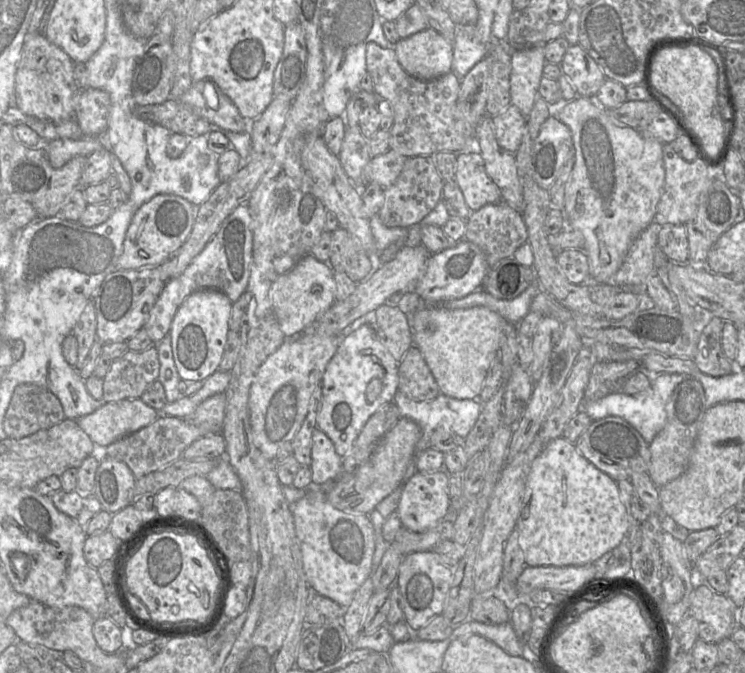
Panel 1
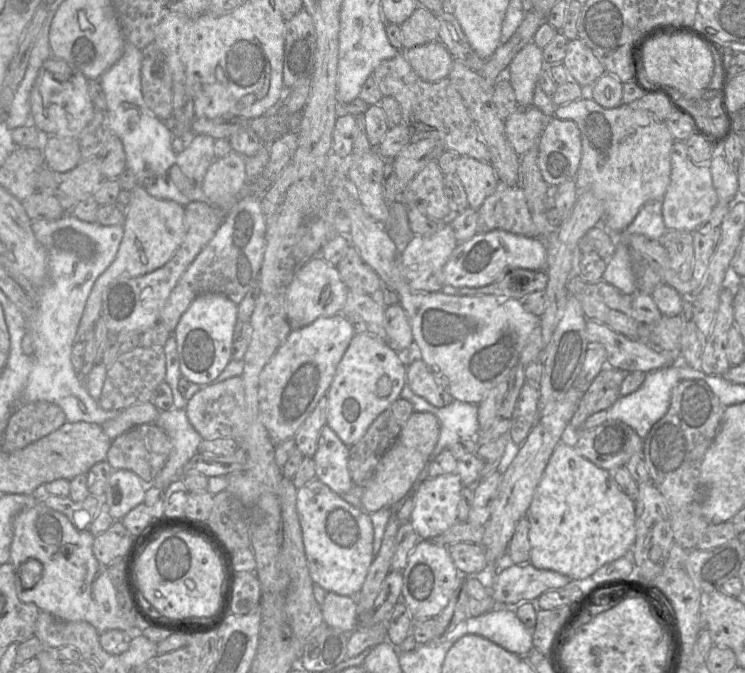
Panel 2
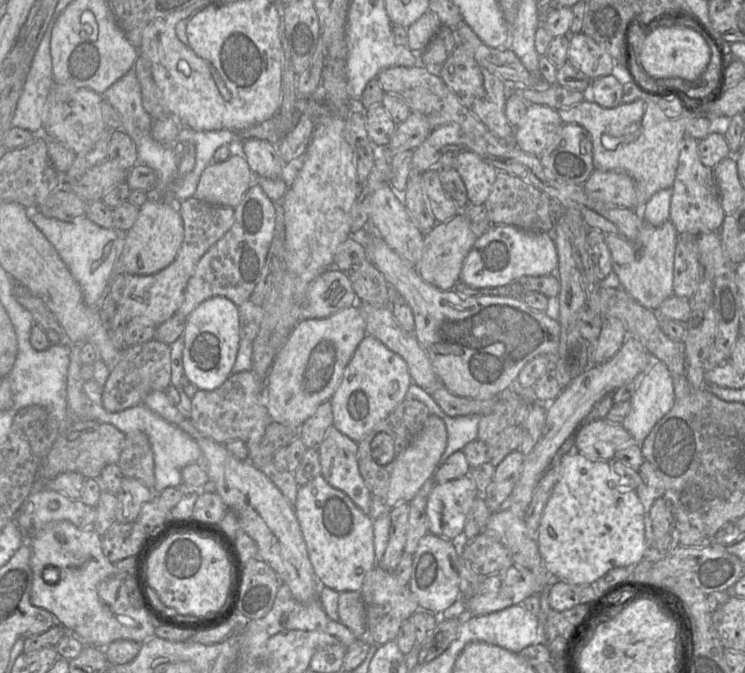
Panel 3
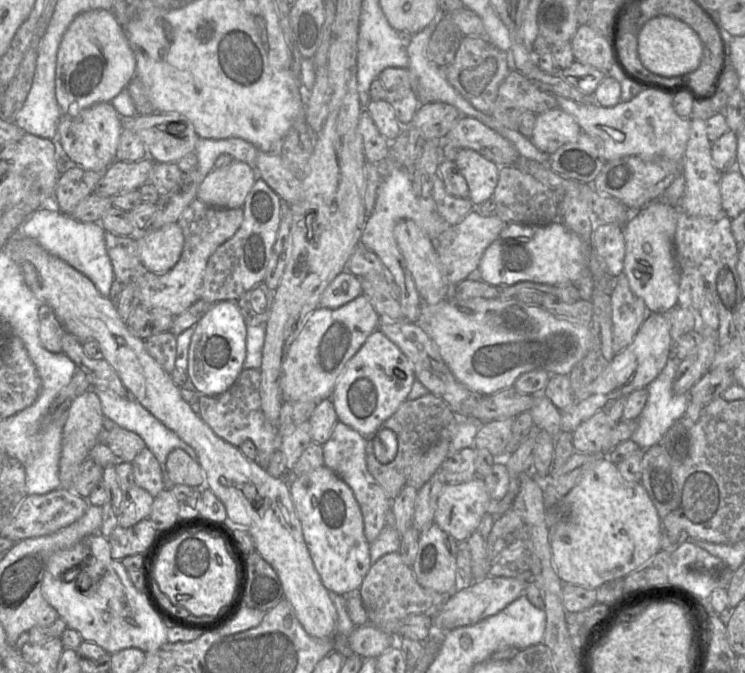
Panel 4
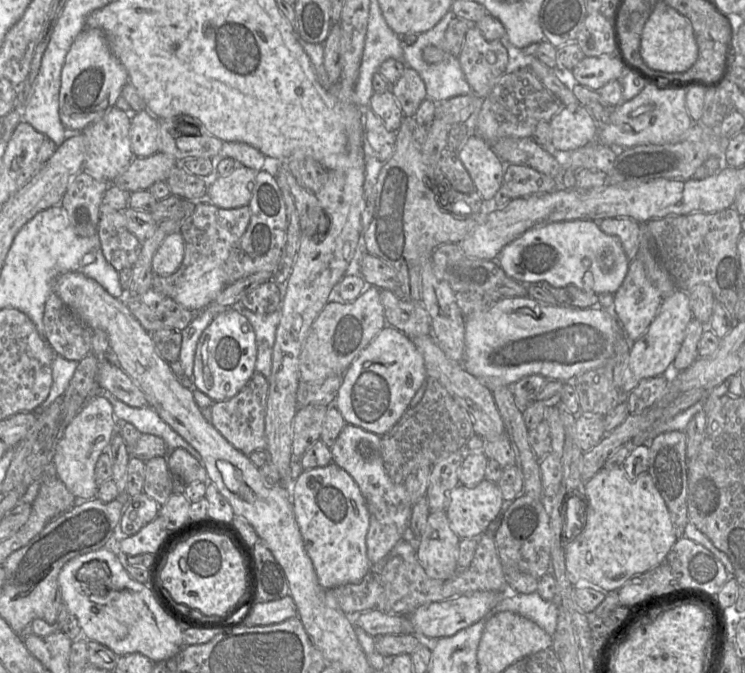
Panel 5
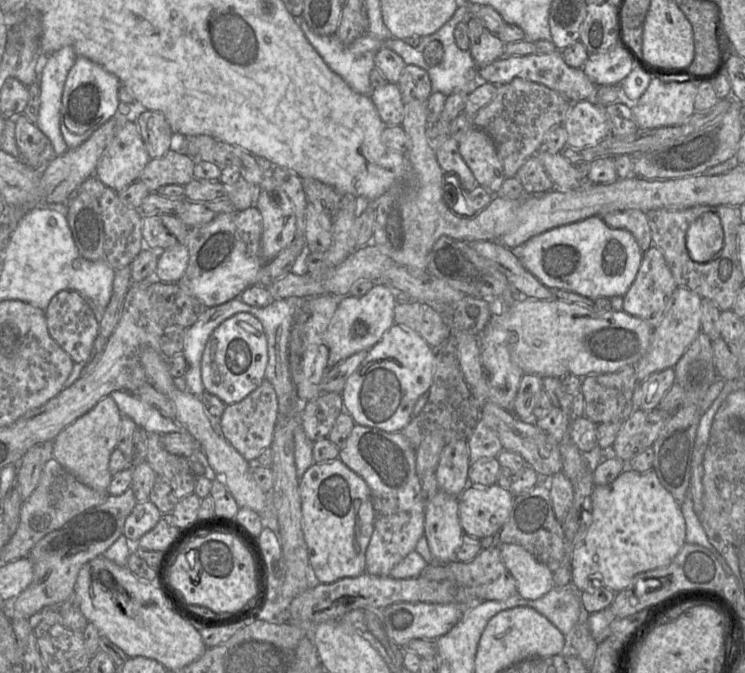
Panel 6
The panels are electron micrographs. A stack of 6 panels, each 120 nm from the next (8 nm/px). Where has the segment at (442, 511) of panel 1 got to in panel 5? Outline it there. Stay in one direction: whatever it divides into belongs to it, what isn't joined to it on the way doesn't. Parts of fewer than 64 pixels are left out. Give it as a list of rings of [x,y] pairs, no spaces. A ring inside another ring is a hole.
[[[484,479],[474,487],[457,485],[450,493],[450,503],[445,512],[451,529],[460,539],[479,538],[485,533],[491,521],[501,513],[503,516],[505,504],[497,483]]]

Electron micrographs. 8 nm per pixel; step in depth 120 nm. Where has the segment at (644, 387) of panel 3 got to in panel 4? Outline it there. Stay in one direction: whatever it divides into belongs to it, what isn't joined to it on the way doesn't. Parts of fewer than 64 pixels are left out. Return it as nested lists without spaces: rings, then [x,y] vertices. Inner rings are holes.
[[[670,357],[660,374],[646,387],[648,399],[630,438],[643,451],[659,443],[668,429],[686,412],[688,395],[678,395],[673,391],[677,364],[675,357]]]

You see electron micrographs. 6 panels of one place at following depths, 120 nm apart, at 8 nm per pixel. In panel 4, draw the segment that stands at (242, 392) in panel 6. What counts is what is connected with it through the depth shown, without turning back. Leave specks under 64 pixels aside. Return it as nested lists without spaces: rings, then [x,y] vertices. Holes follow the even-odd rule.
[[[236,302],[213,304],[195,325],[188,352],[188,375],[201,395],[212,397],[224,393],[243,370],[247,328]]]

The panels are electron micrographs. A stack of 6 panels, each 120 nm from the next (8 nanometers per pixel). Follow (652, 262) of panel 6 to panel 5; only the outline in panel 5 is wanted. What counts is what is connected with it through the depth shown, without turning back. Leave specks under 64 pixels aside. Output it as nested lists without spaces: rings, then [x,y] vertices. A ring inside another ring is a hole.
[[[639,258],[630,261],[627,274],[613,296],[612,312],[630,342],[644,334],[663,302]]]

